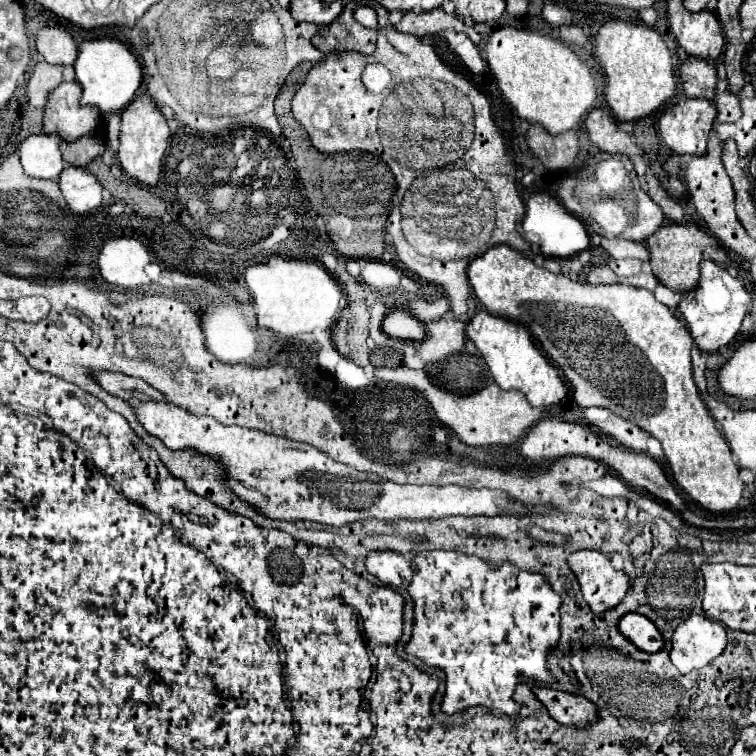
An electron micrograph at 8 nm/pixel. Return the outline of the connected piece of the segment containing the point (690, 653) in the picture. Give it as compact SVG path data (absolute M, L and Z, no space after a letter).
M692 614L672 634L670 660L682 674L688 674L698 666L710 664L714 656L722 654L724 646L724 626L708 616Z

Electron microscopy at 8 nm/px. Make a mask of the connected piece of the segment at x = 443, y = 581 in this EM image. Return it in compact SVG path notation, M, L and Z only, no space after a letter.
M432 550L420 554L374 552L366 558L368 570L384 584L406 590L414 600L414 632L408 642L408 654L424 660L428 666L438 666L446 672L446 694L442 710L446 714L462 712L470 706L486 706L500 710L506 716L516 716L520 704L512 700L512 692L524 678L552 682L546 666L546 656L560 638L560 604L562 598L548 586L544 576L520 570L514 564L492 568L476 556L466 556L452 550Z

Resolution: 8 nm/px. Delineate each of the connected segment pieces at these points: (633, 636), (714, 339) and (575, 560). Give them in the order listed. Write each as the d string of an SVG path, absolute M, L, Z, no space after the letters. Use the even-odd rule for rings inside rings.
M628 612L618 620L618 630L626 636L638 650L658 652L664 646L664 638L660 638L658 628L642 614Z
M704 260L700 268L702 270L700 270L700 280L698 280L696 290L682 296L678 310L682 318L686 320L686 326L696 346L702 352L718 352L738 334L740 324L750 310L750 294L746 292L740 280L732 278L724 268L718 268L714 262Z
M572 552L568 556L568 566L582 588L584 600L596 614L614 608L630 588L630 578L622 570L614 570L602 552Z

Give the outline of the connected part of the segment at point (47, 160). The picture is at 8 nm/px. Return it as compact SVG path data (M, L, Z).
M34 134L20 144L20 162L24 174L32 178L56 180L64 170L60 156L60 136L56 134Z

